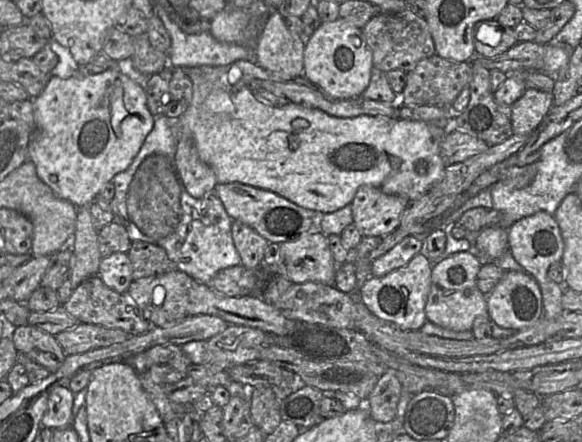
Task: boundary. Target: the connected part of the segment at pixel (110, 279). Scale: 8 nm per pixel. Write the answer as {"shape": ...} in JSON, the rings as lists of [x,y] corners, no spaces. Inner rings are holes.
{"shape":[[[116,252],[102,257],[97,276],[111,289],[126,294],[134,280],[133,268],[127,253]]]}

